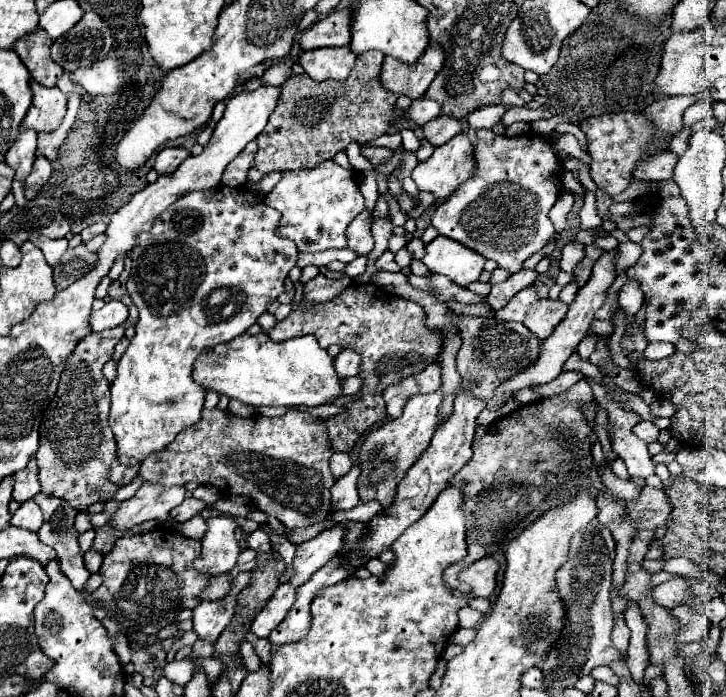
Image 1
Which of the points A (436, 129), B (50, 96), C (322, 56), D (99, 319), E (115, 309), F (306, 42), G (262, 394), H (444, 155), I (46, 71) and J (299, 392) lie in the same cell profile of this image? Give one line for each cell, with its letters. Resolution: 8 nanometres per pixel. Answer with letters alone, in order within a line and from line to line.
A
B
C
D E
F
G J
H
I

